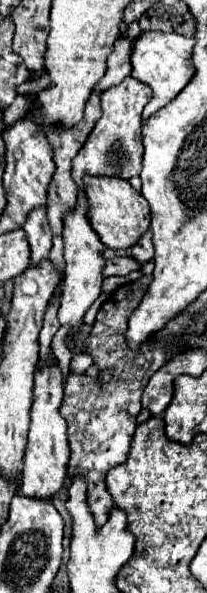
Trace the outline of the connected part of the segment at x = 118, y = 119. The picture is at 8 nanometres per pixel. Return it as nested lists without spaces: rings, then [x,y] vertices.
[[[125,78],[119,86],[113,86],[101,92],[101,118],[97,120],[95,128],[91,130],[87,142],[79,150],[79,154],[71,160],[71,178],[81,188],[83,176],[117,176],[129,180],[131,176],[139,176],[141,172],[141,156],[143,156],[143,142],[141,142],[141,112],[145,104],[151,100],[151,88],[135,78]]]

